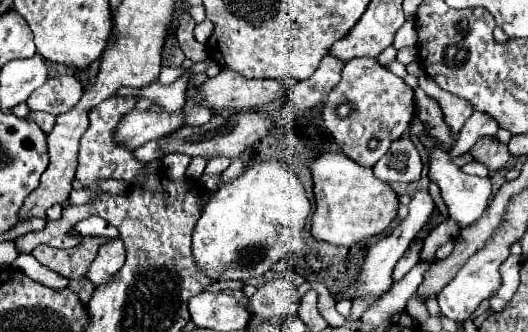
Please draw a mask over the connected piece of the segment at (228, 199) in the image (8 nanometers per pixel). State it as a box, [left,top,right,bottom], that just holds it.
[193,160,311,282]

